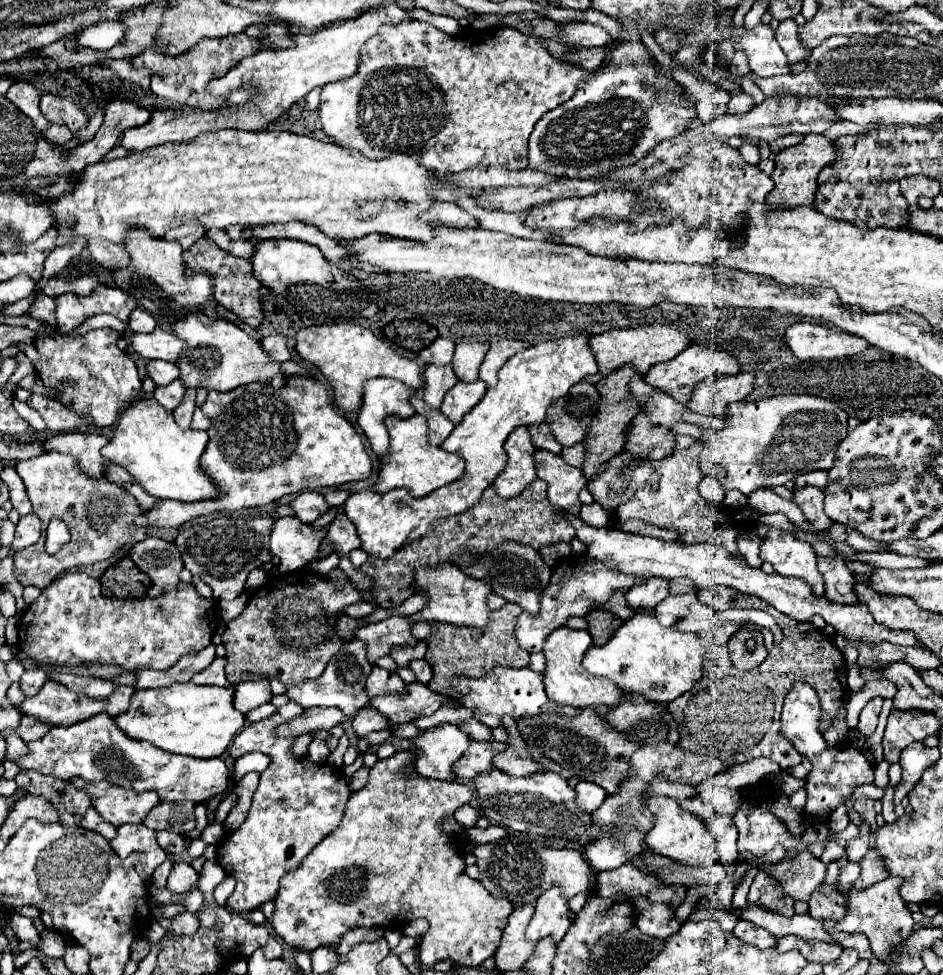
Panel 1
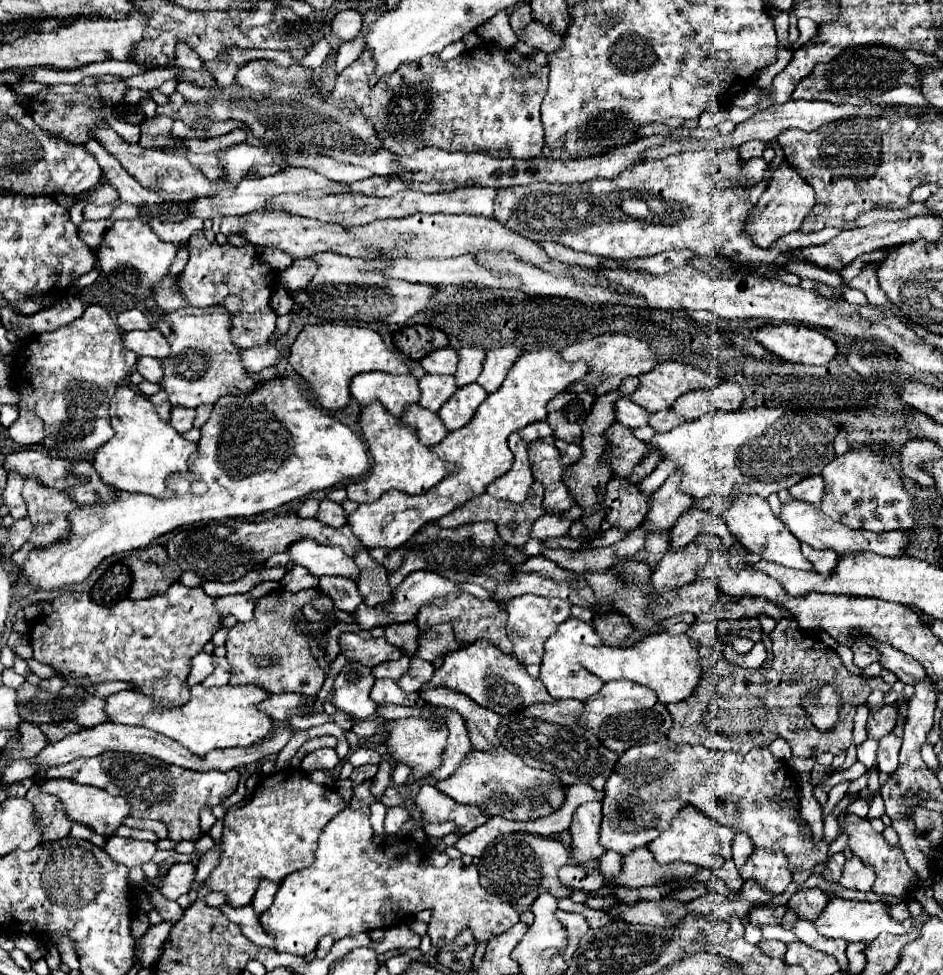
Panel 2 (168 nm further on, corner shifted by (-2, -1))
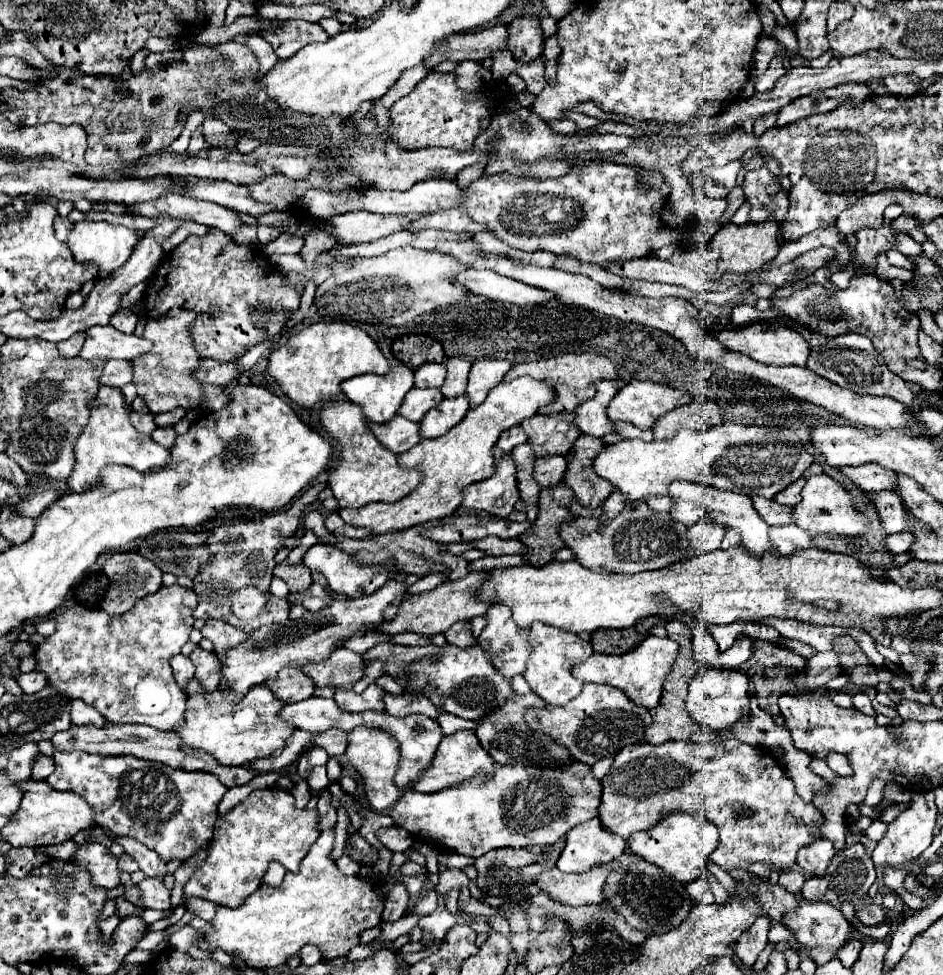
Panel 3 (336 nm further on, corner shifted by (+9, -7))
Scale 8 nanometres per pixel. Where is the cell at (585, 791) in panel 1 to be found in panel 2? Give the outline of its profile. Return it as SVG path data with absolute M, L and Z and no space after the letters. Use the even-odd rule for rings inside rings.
M589 801L575 809L571 835L573 835L573 859L577 863L585 863L593 857L603 855L599 849L599 821L601 821L601 801Z

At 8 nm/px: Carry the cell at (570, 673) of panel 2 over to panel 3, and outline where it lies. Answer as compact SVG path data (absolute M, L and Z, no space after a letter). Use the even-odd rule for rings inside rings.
M534 623L530 627L530 643L532 643L532 649L530 649L532 653L528 657L526 671L522 673L524 679L528 681L532 691L538 697L542 697L546 703L550 703L550 705L568 703L582 689L582 681L572 677L570 669L574 667L576 657L588 657L594 653L592 645L582 641L576 633L570 633L570 631L552 627L552 625L544 625L544 623Z

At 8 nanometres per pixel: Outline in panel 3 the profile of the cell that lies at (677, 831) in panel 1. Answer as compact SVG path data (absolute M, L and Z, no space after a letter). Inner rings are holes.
M684 813L666 815L660 823L656 823L656 827L638 831L628 837L628 849L634 855L654 863L670 879L676 879L680 883L690 883L706 871L706 861L710 853L716 849L716 843L718 843L718 831L712 823L704 821L698 815L684 815Z

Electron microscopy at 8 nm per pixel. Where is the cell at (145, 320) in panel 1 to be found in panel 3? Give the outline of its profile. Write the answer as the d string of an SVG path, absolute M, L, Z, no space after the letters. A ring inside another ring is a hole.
M118 309L118 313L112 317L110 325L122 333L134 333L138 321L140 321L140 317L136 313L132 313L130 309Z

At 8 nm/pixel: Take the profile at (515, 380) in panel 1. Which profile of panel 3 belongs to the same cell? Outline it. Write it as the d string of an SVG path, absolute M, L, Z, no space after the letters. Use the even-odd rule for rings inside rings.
M520 377L508 383L502 381L488 393L486 401L480 407L470 409L468 415L458 425L454 425L448 433L436 439L422 439L418 445L414 445L412 449L408 449L398 457L400 463L422 465L420 487L416 487L396 503L368 503L360 509L340 509L338 515L348 525L366 527L376 535L408 529L432 519L448 517L462 503L462 485L470 485L492 477L494 457L490 449L498 441L500 433L536 415L538 407L548 405L552 399L554 399L552 387L548 387L548 383L532 381L528 377Z

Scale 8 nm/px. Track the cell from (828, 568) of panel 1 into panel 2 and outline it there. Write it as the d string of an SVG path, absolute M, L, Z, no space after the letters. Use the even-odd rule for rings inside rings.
M801 545L803 555L807 559L811 559L811 563L815 565L815 571L819 571L819 575L829 575L829 571L833 571L837 567L837 559L839 555L831 549L811 549L811 545Z

